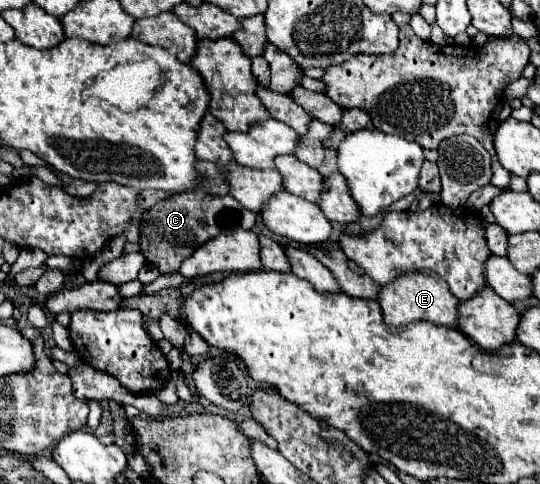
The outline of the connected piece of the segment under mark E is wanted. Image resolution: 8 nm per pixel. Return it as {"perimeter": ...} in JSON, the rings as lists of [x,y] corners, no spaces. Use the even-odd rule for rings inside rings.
{"perimeter":[[[414,271],[404,273],[396,281],[382,287],[378,295],[378,303],[382,307],[384,321],[392,327],[400,327],[412,321],[430,321],[434,325],[446,325],[446,327],[458,327],[458,305],[460,299],[450,293],[446,287],[446,281],[440,275],[426,273],[426,271]]]}

